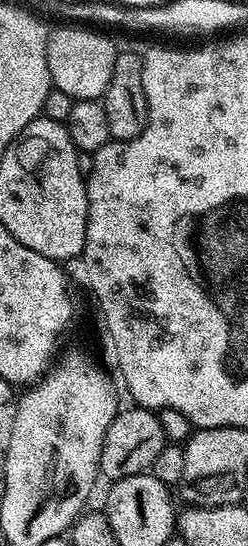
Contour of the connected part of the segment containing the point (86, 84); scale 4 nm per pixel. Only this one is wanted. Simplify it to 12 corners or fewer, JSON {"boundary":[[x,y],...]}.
{"boundary":[[91,26],[51,28],[54,87],[99,100],[117,47]]}

